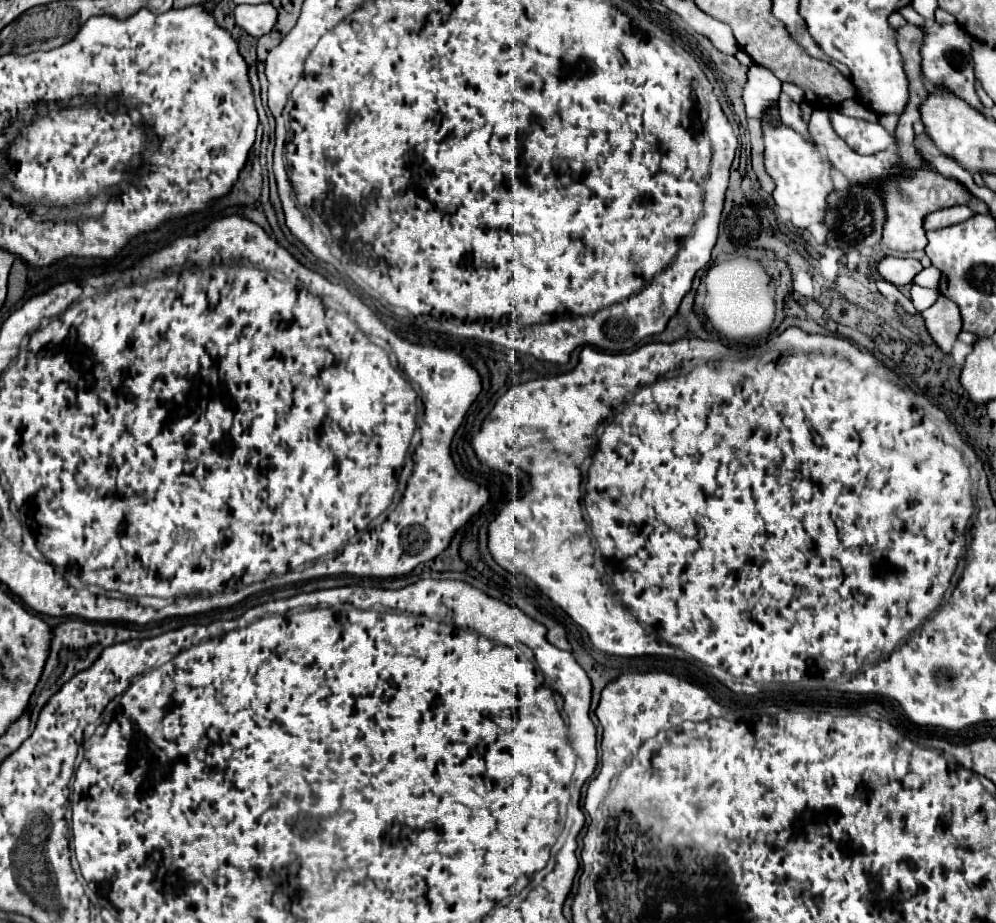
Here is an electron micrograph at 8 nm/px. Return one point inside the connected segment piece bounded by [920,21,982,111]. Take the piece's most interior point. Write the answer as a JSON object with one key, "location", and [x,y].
{"location":[946,59]}

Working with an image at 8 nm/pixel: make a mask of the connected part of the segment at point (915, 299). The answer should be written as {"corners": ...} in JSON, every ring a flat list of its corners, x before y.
{"corners":[[912,285,912,289,910,289,910,301,914,303,914,307,918,311,928,309,936,299,938,299,936,289,926,289,926,287,920,287,920,285]]}

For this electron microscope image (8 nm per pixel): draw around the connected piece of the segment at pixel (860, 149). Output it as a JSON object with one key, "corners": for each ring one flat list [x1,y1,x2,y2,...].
{"corners":[[828,109,834,131,860,155,872,155,892,147,894,137,880,125,842,115,838,109]]}

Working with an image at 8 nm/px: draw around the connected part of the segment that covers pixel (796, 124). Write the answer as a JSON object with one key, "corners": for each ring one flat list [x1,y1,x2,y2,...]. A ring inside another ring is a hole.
{"corners":[[780,95,780,101,778,101,778,107,780,107,780,117,782,121,786,121,788,127,792,127,796,133,802,133,804,137,808,137,810,141,810,135,808,135,808,123,802,119,802,109,798,103,794,103,788,95]]}

